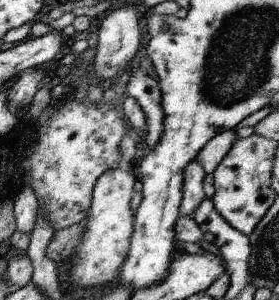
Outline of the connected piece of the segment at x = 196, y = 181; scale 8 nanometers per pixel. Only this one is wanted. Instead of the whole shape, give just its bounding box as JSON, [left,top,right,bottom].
[179,159,205,216]

